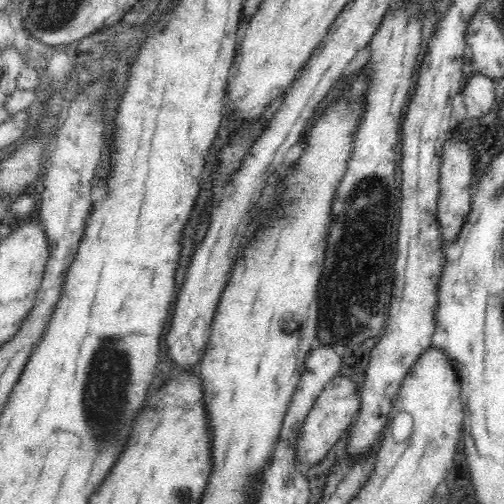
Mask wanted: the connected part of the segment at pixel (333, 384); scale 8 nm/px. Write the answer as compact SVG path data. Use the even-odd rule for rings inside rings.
M339 374L324 387L300 428L296 446L297 462L308 463L310 467L318 464L328 454L330 448L342 438L342 433L350 428L356 412L361 407L358 399L359 388L356 386L357 383L352 378Z

